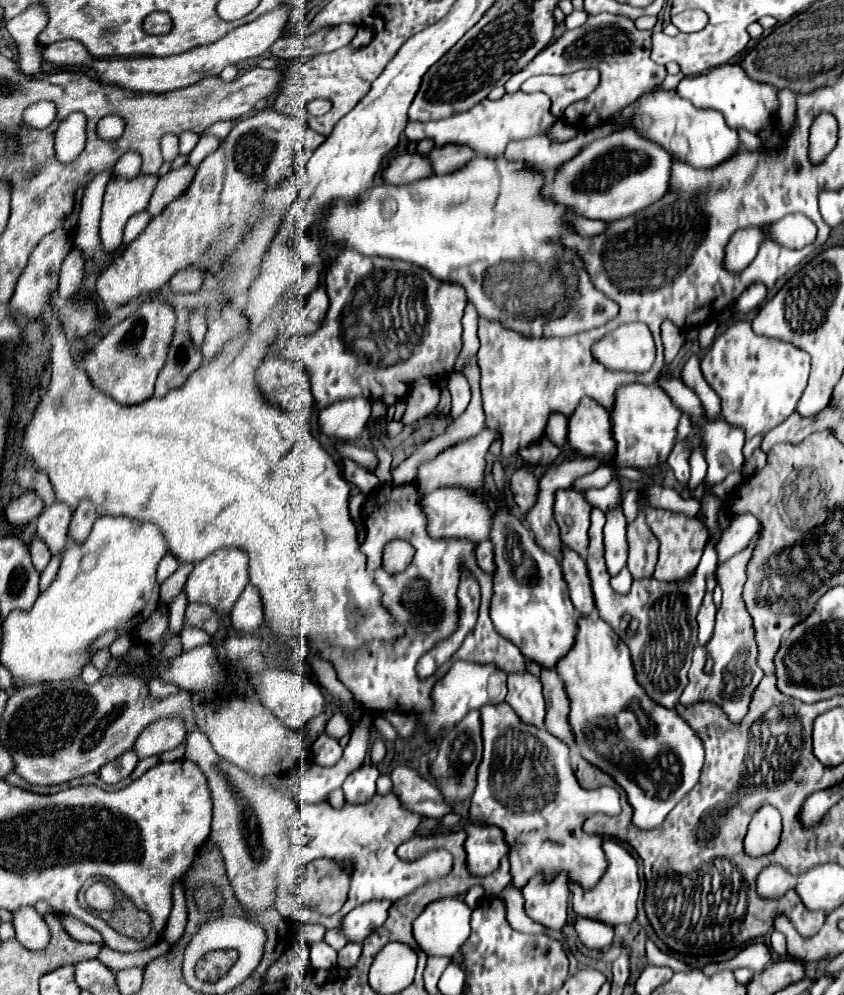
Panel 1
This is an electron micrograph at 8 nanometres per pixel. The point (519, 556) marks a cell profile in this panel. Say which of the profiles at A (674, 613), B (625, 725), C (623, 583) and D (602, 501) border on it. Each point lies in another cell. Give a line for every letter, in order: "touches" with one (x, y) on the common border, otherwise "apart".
A: touches (568, 590)
B: touches (571, 645)
C: apart
D: apart

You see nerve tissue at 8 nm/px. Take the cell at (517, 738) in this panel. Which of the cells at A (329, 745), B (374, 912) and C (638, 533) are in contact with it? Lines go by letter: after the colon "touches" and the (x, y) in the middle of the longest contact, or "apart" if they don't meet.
A: apart
B: apart
C: apart

